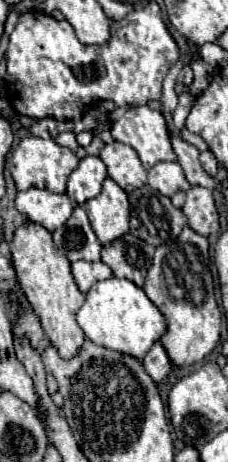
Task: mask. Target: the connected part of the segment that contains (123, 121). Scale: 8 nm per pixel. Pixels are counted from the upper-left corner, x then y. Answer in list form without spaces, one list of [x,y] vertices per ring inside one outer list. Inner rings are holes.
[[[149,106],[129,108],[111,126],[111,136],[117,142],[129,144],[137,150],[141,164],[149,170],[159,160],[175,160],[175,152],[169,138],[169,128],[161,112]]]

